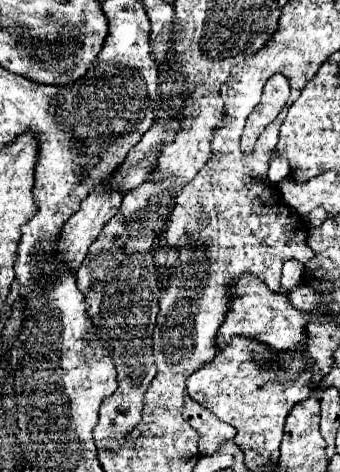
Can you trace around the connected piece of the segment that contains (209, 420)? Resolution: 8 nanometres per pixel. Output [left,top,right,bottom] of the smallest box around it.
[181,396,235,456]

